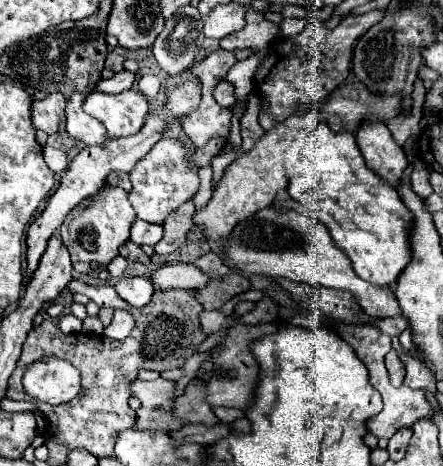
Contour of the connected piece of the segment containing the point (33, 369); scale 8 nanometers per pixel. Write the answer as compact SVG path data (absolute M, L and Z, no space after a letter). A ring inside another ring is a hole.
M45 356L27 366L23 388L33 400L59 406L77 396L81 390L81 374L71 362L57 356Z

